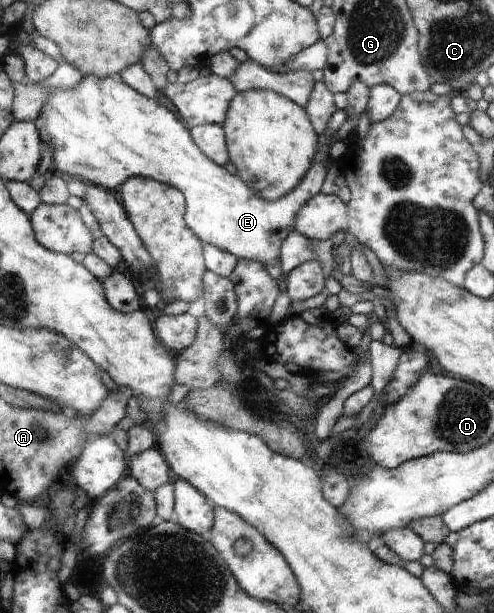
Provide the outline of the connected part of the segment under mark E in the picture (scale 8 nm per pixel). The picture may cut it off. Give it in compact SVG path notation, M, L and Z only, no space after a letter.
M84 76L79 84L51 94L42 115L38 123L46 132L47 142L53 152L53 169L107 191L137 177L154 179L171 188L177 188L185 200L185 224L201 242L227 250L239 261L255 261L263 266L277 262L285 238L295 230L296 218L301 208L320 193L328 172L325 160L331 159L330 148L327 148L329 138L320 138L320 150L316 160L300 185L281 199L265 200L253 192L239 176L230 174L225 167L212 161L191 140L192 136L189 136L183 122L179 122L169 108L157 104L155 99L142 96L123 81L117 82L111 77Z

